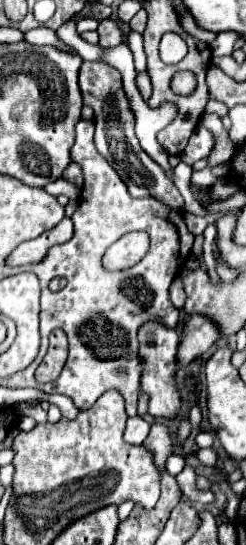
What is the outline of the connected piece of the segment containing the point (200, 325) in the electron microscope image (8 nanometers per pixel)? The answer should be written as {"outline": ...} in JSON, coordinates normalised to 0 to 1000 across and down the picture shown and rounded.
{"outline":[[[813,578],[764,582],[740,604],[740,622],[715,648],[724,673],[764,670],[772,662],[821,655],[878,626],[886,626],[886,604],[878,596],[862,596],[862,589]]]}

